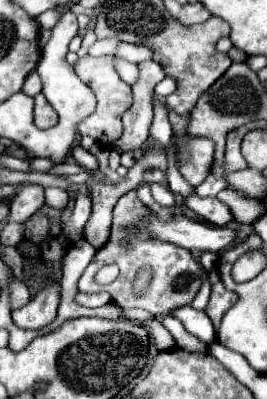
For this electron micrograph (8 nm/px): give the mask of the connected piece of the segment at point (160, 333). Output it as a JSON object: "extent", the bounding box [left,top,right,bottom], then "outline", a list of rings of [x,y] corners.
{"extent":[126,319,176,349],"outline":[[[126,319],[126,321],[130,321],[130,323],[134,323],[134,325],[144,325],[144,327],[148,327],[150,329],[150,333],[154,333],[154,341],[156,341],[156,347],[158,349],[172,349],[174,345],[176,345],[176,341],[174,341],[174,337],[158,323],[158,321],[138,321],[138,319]]]}

